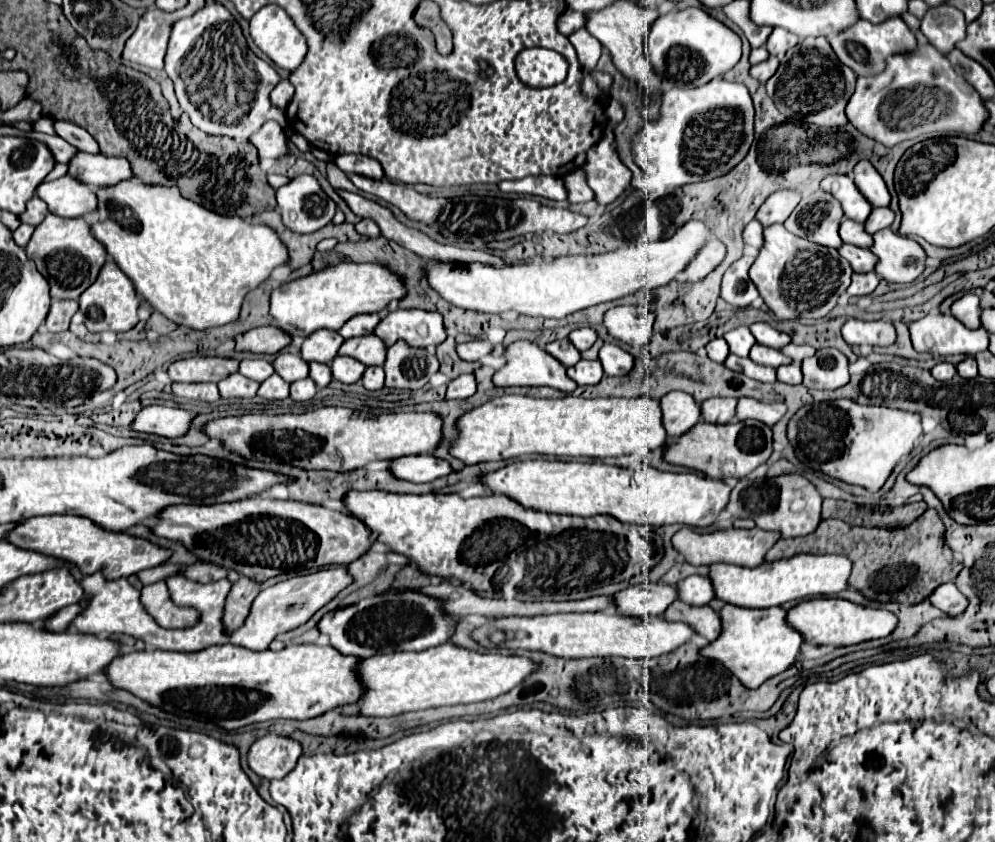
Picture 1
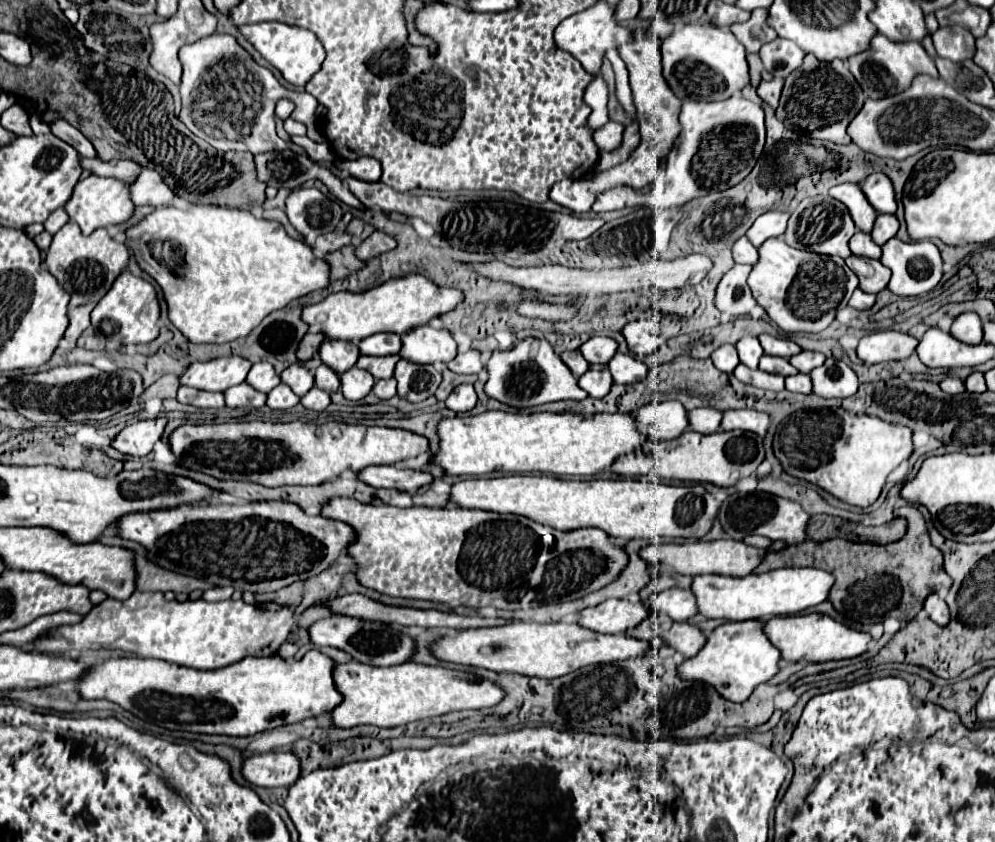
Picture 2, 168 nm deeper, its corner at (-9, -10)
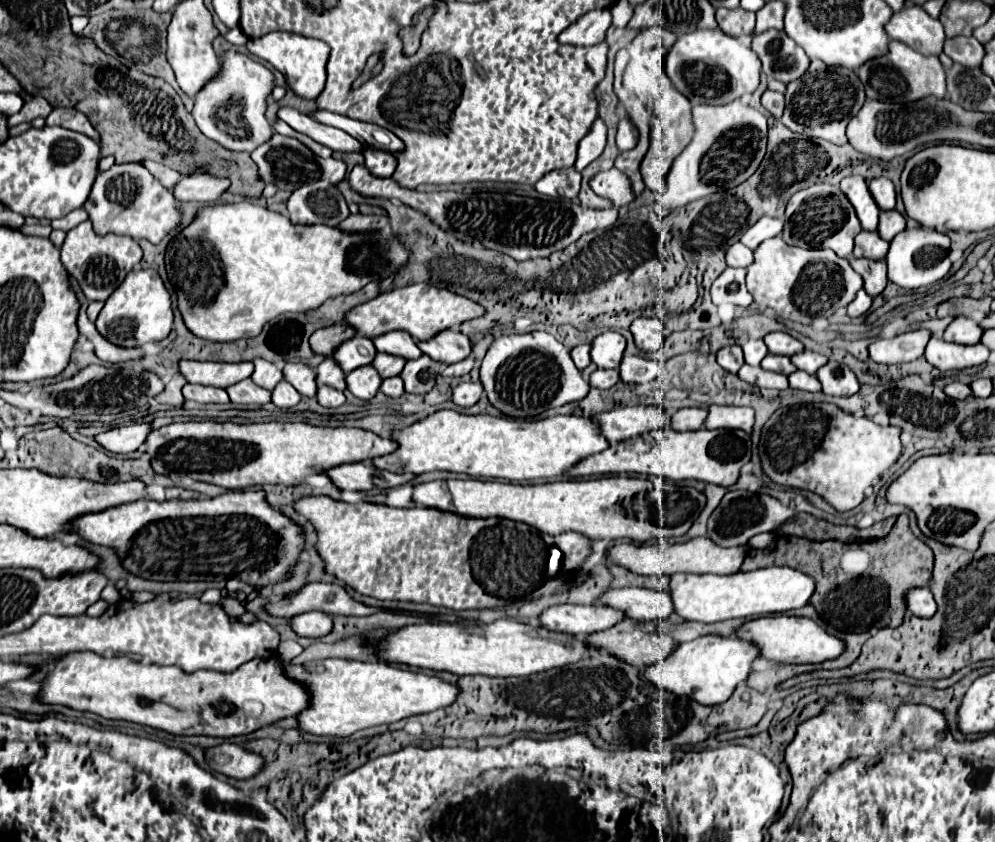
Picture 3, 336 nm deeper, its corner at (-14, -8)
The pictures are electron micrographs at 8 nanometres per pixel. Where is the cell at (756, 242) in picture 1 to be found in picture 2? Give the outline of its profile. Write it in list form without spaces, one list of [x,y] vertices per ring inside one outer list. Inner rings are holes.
[[[741,237],[741,239],[733,245],[733,257],[735,257],[735,263],[755,265],[755,263],[759,261],[759,251],[755,249],[755,245],[753,245],[747,237]]]

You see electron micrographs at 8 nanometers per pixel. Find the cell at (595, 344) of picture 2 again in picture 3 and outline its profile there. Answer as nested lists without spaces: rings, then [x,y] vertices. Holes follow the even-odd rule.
[[[606,331],[592,341],[590,355],[600,369],[618,369],[624,349],[626,349],[626,339],[620,333]]]

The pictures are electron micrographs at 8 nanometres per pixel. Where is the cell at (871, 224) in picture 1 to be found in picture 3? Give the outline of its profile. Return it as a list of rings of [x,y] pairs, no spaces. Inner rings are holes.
[[[896,209],[892,211],[880,211],[880,223],[878,223],[878,235],[886,241],[892,241],[898,233],[906,229],[906,219]]]

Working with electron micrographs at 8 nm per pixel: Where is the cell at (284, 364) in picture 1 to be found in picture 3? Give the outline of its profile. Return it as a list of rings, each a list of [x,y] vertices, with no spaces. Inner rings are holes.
[[[286,363],[284,379],[304,397],[316,395],[316,373],[306,363]]]

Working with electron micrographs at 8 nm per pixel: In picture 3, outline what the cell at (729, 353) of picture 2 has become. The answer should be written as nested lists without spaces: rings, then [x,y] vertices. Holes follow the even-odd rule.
[[[730,345],[730,347],[722,347],[716,353],[716,361],[722,369],[726,369],[728,373],[738,373],[738,369],[744,365],[744,355],[742,355],[742,347],[740,345]]]

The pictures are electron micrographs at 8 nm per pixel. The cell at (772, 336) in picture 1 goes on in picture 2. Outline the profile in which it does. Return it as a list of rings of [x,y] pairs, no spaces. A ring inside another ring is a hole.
[[[763,333],[763,335],[759,335],[759,341],[767,355],[779,355],[779,357],[789,359],[791,355],[797,355],[801,351],[801,347],[787,337],[773,337],[773,335]]]

